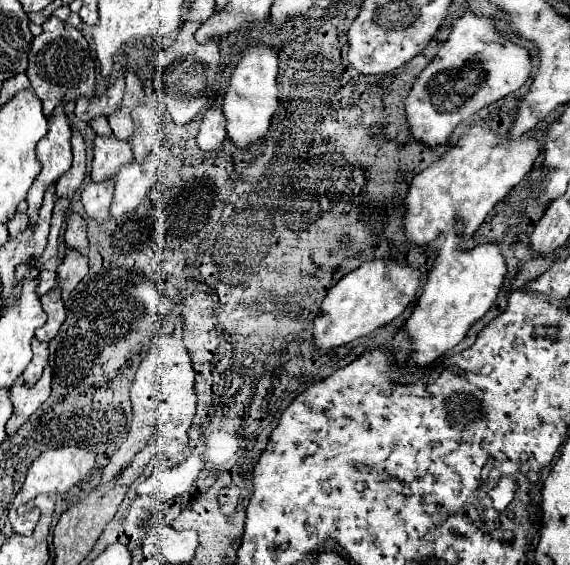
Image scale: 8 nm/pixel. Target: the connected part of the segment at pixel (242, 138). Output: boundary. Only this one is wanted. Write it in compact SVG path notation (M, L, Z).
M253 44L241 52L241 60L231 72L229 86L225 92L223 112L227 118L227 134L239 146L251 146L263 138L271 126L271 116L275 114L277 102L277 54L267 44Z

